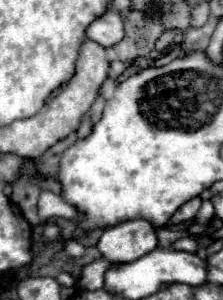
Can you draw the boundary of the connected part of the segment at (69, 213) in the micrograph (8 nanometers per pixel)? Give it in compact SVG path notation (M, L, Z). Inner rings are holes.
M42 191L40 201L38 201L38 213L44 221L50 217L64 217L64 219L78 221L78 217L80 217L72 205L68 205L60 195L56 195L52 191Z

